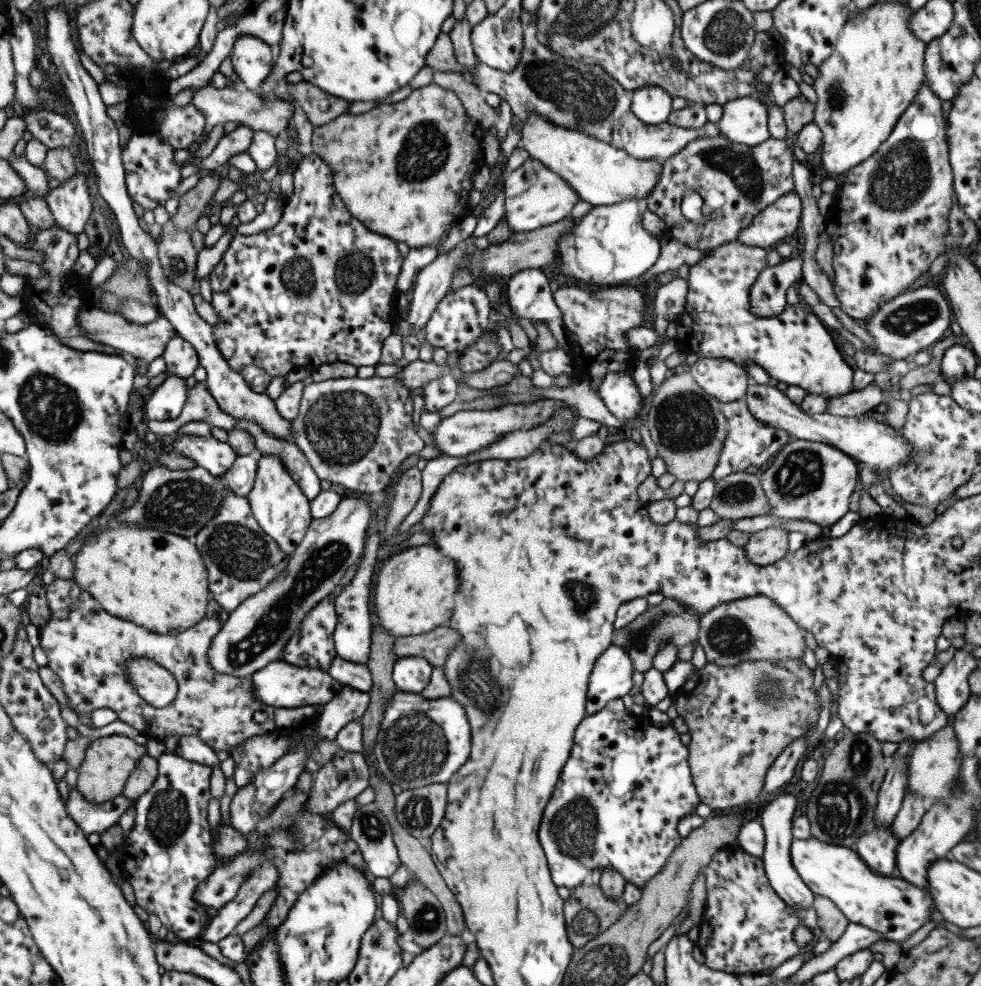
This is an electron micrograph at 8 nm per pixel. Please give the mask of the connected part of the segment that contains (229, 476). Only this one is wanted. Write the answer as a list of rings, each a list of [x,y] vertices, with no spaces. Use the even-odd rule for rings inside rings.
[[[257,455],[240,456],[224,475],[224,482],[237,495],[245,496],[252,491],[257,476]]]

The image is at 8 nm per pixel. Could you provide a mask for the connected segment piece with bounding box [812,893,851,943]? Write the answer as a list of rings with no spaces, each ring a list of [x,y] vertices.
[[[814,893],[813,908],[818,916],[818,926],[822,930],[823,938],[836,943],[844,935],[846,926],[851,922],[845,914],[828,898]]]

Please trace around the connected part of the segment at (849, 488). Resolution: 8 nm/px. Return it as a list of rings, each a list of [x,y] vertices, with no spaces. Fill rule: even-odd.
[[[791,439],[784,445],[772,466],[760,474],[770,513],[788,524],[796,520],[813,522],[822,529],[838,522],[850,512],[850,498],[858,484],[859,464],[843,450],[823,442]]]

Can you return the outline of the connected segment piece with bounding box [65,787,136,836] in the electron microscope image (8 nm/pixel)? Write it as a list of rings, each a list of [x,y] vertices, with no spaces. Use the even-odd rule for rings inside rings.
[[[73,787],[69,790],[65,807],[68,815],[88,836],[92,832],[101,834],[106,829],[118,824],[122,813],[135,804],[136,800],[130,800],[122,794],[117,798],[112,798],[112,801],[109,801],[107,805],[93,803],[85,799],[77,787]]]

